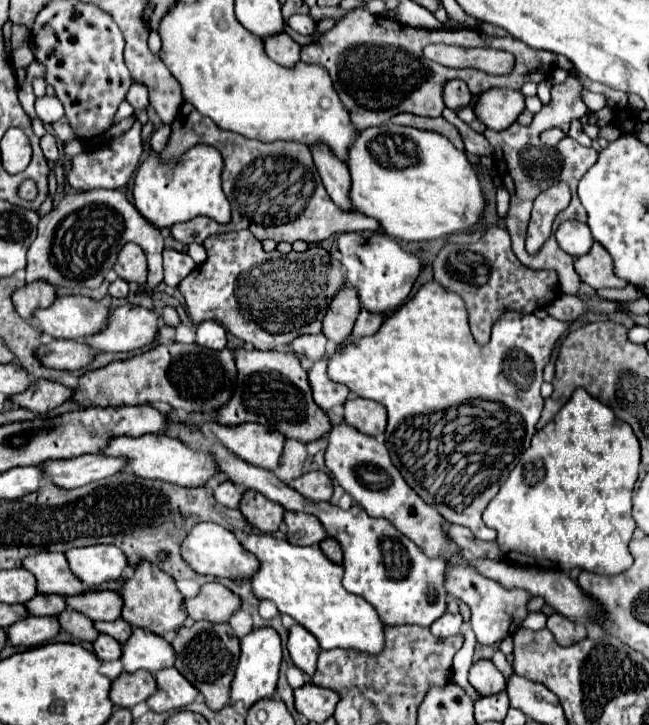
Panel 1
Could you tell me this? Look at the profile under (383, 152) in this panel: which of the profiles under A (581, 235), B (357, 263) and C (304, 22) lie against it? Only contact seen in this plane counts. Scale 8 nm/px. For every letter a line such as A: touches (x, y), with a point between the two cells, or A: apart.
A: apart
B: touches (393, 237)
C: apart

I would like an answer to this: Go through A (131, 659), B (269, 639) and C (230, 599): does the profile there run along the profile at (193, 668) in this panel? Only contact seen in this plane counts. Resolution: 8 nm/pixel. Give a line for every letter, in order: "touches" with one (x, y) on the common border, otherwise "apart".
A: touches (174, 654)
B: touches (235, 670)
C: touches (214, 621)

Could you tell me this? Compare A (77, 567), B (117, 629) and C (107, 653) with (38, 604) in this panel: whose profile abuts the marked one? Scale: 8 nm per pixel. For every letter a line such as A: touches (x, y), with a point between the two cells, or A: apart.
A: apart
B: apart
C: apart

